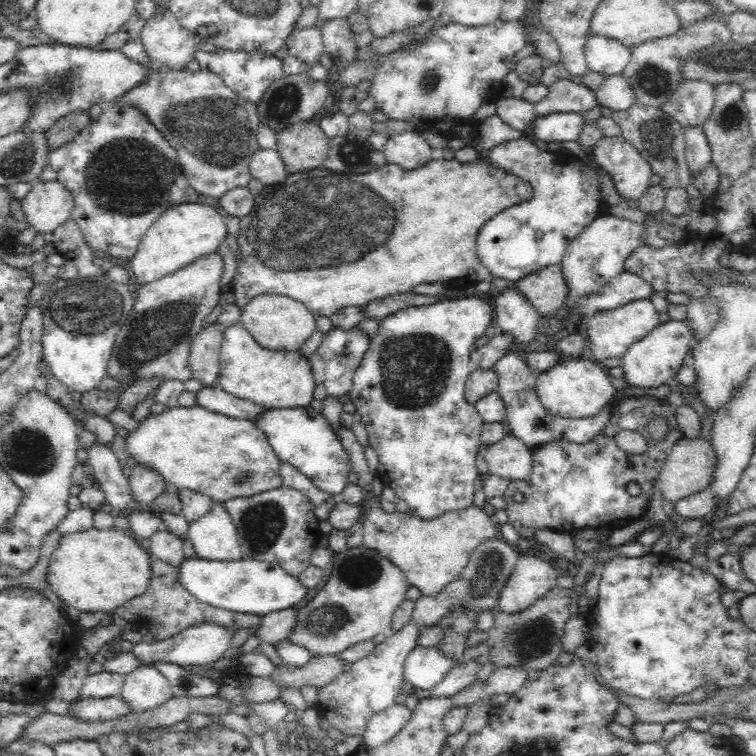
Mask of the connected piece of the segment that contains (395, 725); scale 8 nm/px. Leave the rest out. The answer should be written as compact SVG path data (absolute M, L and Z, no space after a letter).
M395 703L374 715L366 726L363 744L376 748L386 744L390 738L396 736L411 717L411 710L405 704Z

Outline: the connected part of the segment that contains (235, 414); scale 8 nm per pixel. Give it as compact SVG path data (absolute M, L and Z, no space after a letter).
M204 385L202 389L195 393L197 404L202 408L232 418L254 422L256 417L259 417L262 412L268 409L260 404L254 404L250 400L242 400L237 396L232 396L219 386Z

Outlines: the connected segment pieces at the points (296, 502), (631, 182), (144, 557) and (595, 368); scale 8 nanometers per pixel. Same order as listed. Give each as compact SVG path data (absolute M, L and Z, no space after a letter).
M282 486L255 496L226 500L224 507L236 526L242 559L279 564L294 577L311 565L312 551L322 537L319 528L321 520L314 515L314 505L302 492Z
M621 134L603 136L593 146L594 160L612 178L623 200L638 200L649 187L651 166Z
M90 528L82 532L73 532L61 535L58 547L53 551L49 560L48 587L56 598L65 602L67 606L73 606L81 612L112 612L117 606L128 602L146 592L150 586L151 566L149 554L141 547L141 544L125 532L117 532L114 529L99 530Z
M565 356L554 368L542 373L536 373L536 388L538 398L546 410L563 417L586 418L594 416L608 404L612 404L614 386L609 373L599 362L577 357Z

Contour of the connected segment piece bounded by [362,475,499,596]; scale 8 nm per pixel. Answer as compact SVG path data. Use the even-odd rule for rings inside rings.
M375 475L366 495L366 498L370 498L370 506L362 521L362 545L400 568L408 585L418 588L423 596L435 596L442 592L459 576L470 558L470 552L478 544L499 536L499 527L494 526L490 516L474 504L458 511L446 512L433 520L423 520L410 511L387 514L377 506L376 498L383 490L384 484Z

